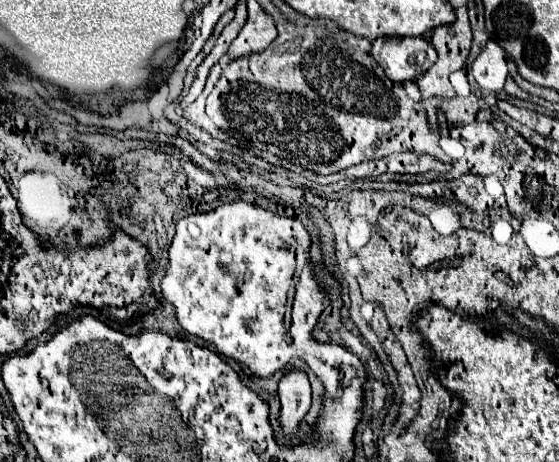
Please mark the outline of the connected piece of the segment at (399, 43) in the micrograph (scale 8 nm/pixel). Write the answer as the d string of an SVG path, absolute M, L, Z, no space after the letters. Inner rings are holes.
M379 37L373 41L371 55L391 81L415 81L437 59L431 41L423 37Z

